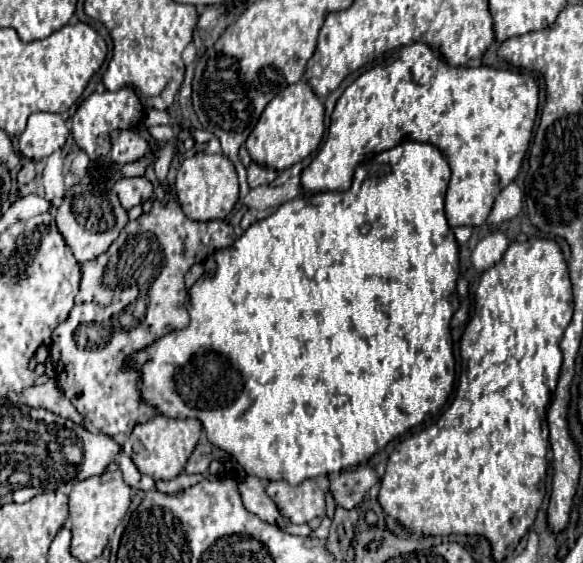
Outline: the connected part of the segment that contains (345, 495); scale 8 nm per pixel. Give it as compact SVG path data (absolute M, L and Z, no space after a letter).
M367 464L367 466L359 466L355 470L349 470L349 472L341 472L339 478L331 480L331 494L333 494L333 500L337 506L343 506L347 510L355 508L365 492L377 482L377 474L375 470Z

